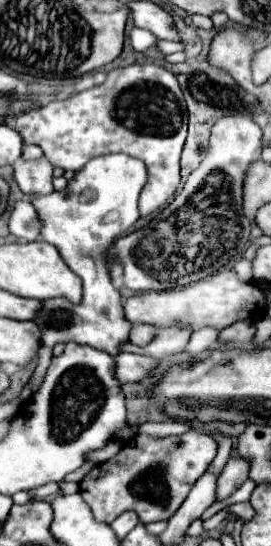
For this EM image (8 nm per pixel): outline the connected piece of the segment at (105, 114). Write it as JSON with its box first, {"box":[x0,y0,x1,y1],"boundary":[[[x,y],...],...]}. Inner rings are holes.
{"box":[17,65,187,217],"boundary":[[[129,65],[123,69],[113,69],[107,73],[105,83],[91,87],[83,93],[77,93],[65,101],[53,101],[45,107],[31,109],[27,113],[21,113],[17,117],[17,133],[23,137],[25,143],[35,143],[43,149],[45,157],[53,167],[61,167],[63,171],[81,171],[83,165],[105,153],[113,151],[125,151],[127,155],[133,155],[141,161],[145,161],[147,155],[147,169],[149,169],[149,181],[141,191],[141,201],[139,201],[139,211],[141,217],[161,209],[167,199],[175,193],[179,187],[179,155],[187,137],[187,105],[179,87],[177,77],[167,71],[161,65]],[[37,113],[49,113],[57,117],[37,117]]]}

